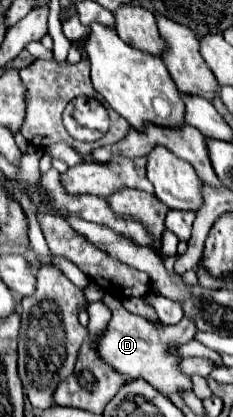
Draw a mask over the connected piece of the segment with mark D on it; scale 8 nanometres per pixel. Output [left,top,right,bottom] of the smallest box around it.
[98,293,196,397]

